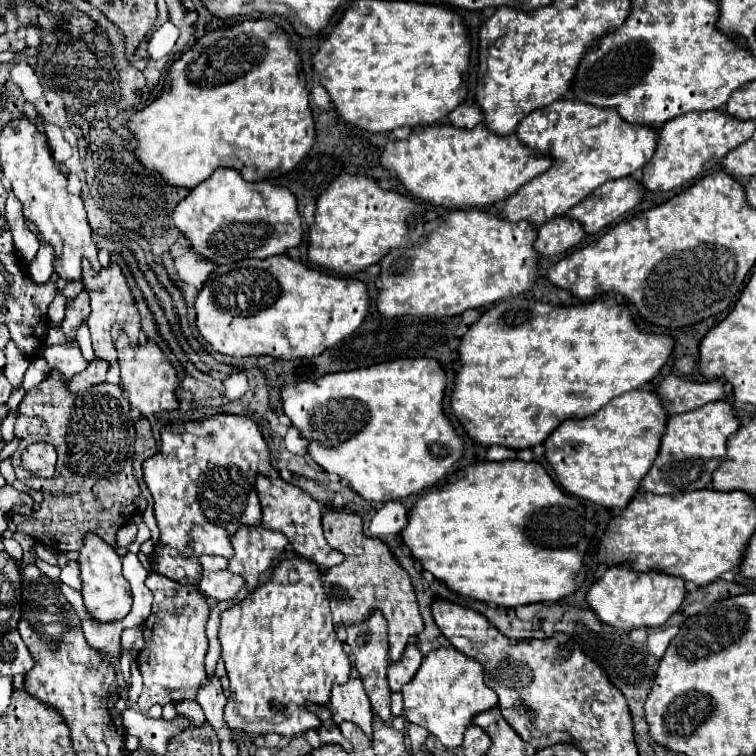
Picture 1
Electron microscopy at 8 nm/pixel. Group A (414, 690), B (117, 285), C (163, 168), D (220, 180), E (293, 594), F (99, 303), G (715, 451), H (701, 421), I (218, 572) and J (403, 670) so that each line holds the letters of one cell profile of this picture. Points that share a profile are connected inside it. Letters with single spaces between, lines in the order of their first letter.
A
B F
C
D
E
G H
I
J

